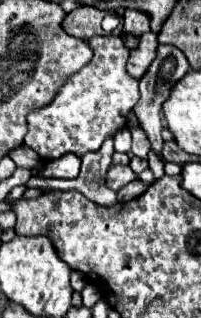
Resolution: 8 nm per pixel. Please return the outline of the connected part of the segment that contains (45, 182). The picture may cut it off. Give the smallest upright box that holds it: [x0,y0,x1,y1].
[28,136,116,206]

